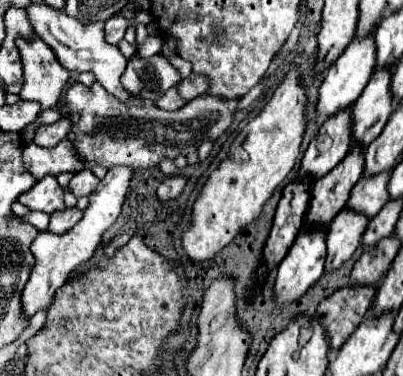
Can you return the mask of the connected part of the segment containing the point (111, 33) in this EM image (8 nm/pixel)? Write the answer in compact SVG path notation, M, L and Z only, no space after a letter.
M109 18L105 22L105 40L109 44L119 44L121 38L125 36L127 30L127 20L125 18Z

